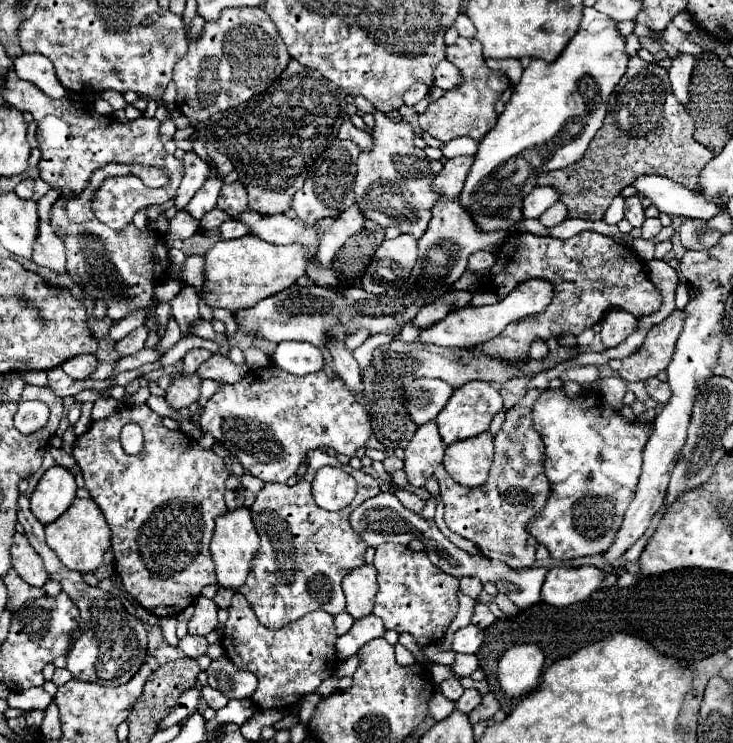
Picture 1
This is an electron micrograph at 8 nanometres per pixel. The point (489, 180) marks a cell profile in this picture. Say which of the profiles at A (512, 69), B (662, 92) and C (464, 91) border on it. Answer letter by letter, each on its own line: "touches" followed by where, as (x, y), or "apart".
A: touches (520, 77)
B: touches (594, 133)
C: touches (490, 129)

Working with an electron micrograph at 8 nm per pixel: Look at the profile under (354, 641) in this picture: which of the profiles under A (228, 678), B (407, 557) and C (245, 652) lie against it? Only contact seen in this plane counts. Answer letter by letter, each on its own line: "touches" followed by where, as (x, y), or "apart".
A: apart
B: touches (381, 619)
C: touches (335, 647)

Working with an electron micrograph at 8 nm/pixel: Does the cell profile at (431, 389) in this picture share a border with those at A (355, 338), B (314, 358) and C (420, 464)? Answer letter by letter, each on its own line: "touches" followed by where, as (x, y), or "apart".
A: apart
B: apart
C: touches (425, 422)

